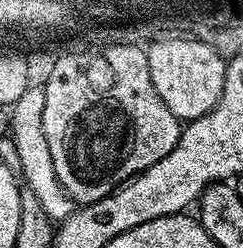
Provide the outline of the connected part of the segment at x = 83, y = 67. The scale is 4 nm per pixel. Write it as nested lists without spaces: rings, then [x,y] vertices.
[[[117,44],[103,49],[83,48],[80,54],[60,53],[53,73],[50,74],[48,82],[42,87],[45,92],[44,132],[49,144],[53,168],[56,169],[57,180],[76,203],[86,204],[101,200],[106,194],[111,194],[114,190],[119,189],[124,182],[131,181],[136,174],[145,172],[153,164],[165,160],[165,156],[169,156],[169,152],[173,152],[173,148],[177,144],[181,129],[180,119],[175,118],[173,112],[169,112],[169,108],[165,108],[165,100],[161,100],[161,96],[157,96],[157,88],[153,88],[153,80],[149,76],[147,50],[142,45]]]

